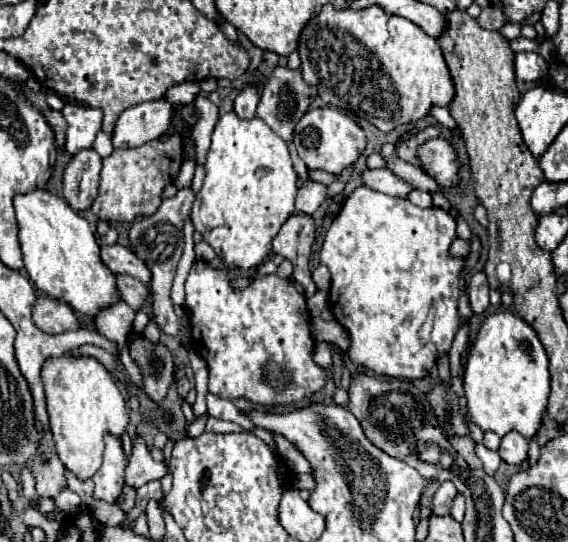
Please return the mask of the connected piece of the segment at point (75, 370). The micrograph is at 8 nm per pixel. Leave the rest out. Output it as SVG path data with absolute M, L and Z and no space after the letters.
M68 357L50 359L42 367L42 381L46 389L46 405L50 415L50 431L56 443L56 453L64 467L78 475L78 479L90 479L102 465L104 437L122 437L128 429L130 415L126 401L112 375L94 357Z

